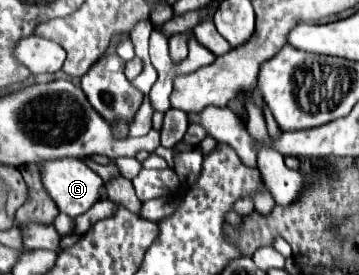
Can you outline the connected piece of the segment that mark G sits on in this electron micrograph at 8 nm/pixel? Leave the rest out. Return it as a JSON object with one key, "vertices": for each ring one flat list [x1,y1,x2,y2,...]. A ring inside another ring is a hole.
{"vertices":[[80,159,42,163,42,183,58,209,72,219,86,213,104,197,104,181]]}

